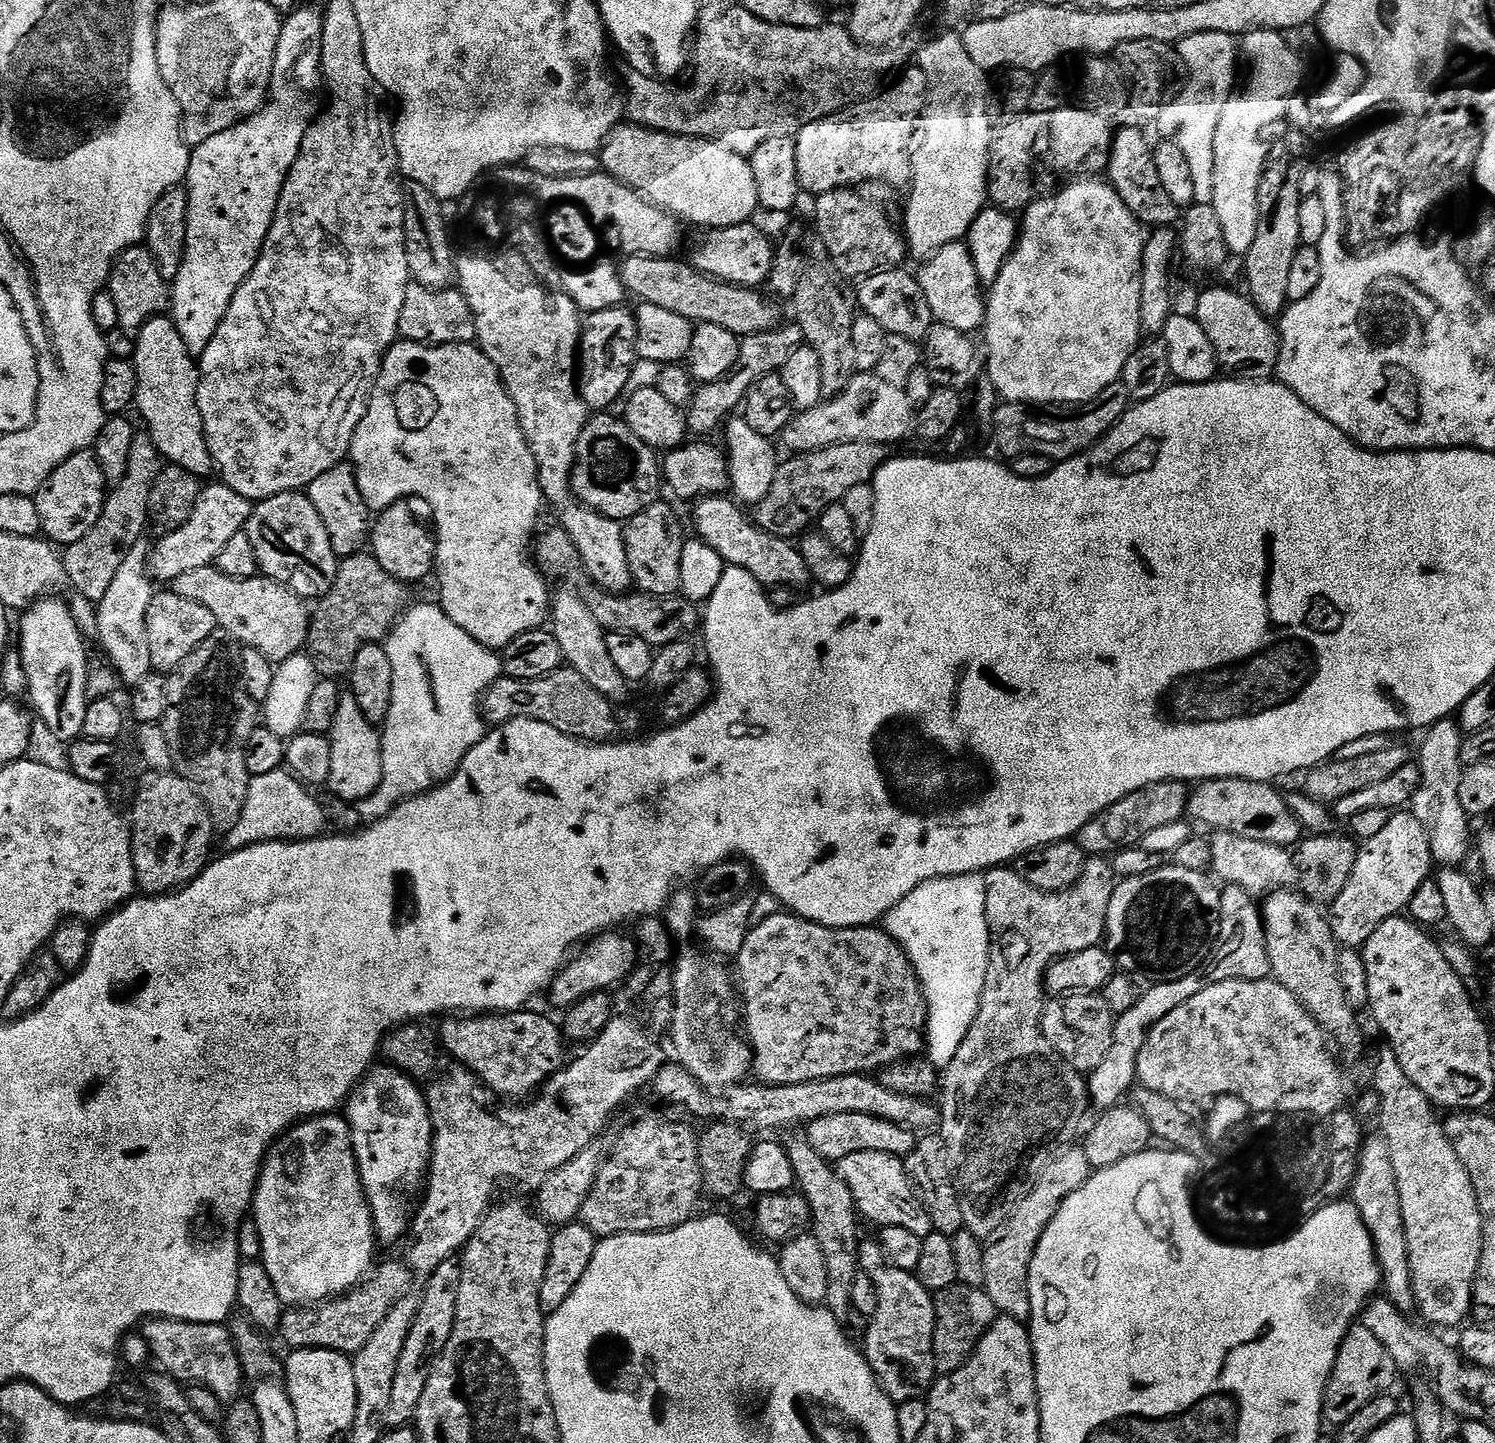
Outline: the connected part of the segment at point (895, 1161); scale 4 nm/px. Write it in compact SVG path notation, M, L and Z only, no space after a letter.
M877 1152L846 1154L846 1158L838 1161L838 1171L840 1179L854 1198L857 1213L863 1219L865 1216L870 1223L880 1228L902 1226L902 1230L910 1230L910 1234L918 1234L922 1238L934 1231L930 1214L908 1180L901 1157Z

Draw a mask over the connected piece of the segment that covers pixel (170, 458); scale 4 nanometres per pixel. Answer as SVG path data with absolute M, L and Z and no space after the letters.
M167 315L151 316L146 326L142 326L142 330L134 339L136 349L131 361L138 378L134 408L135 411L140 411L140 416L144 419L145 426L148 427L145 428L147 435L152 437L154 446L168 464L177 464L179 468L197 478L213 475L212 455L206 442L202 414L198 410L198 398L196 397L200 381L197 357L192 356L190 350L186 350L186 342L182 342L182 334L178 334L178 326Z

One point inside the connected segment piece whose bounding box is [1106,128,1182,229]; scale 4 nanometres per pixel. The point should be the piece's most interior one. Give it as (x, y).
(1131, 172)

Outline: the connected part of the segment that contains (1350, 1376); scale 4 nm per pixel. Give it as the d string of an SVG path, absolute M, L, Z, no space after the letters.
M1353 1324L1338 1350L1334 1368L1324 1387L1323 1419L1327 1423L1329 1420L1330 1423L1336 1424L1335 1426L1350 1422L1350 1418L1354 1418L1354 1413L1362 1410L1366 1402L1391 1393L1396 1384L1396 1376L1398 1377L1398 1369L1394 1358L1390 1358L1390 1353L1386 1351L1386 1346L1382 1346L1378 1337L1366 1330L1364 1324Z

